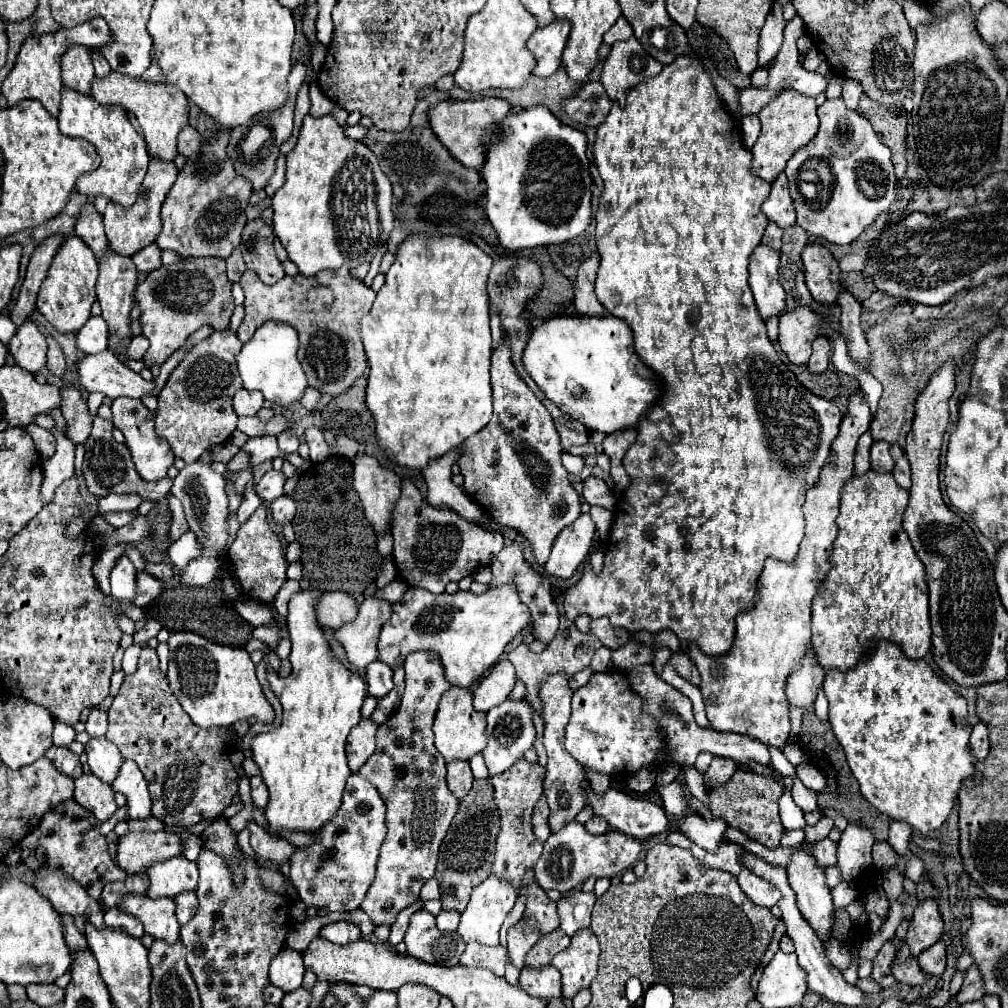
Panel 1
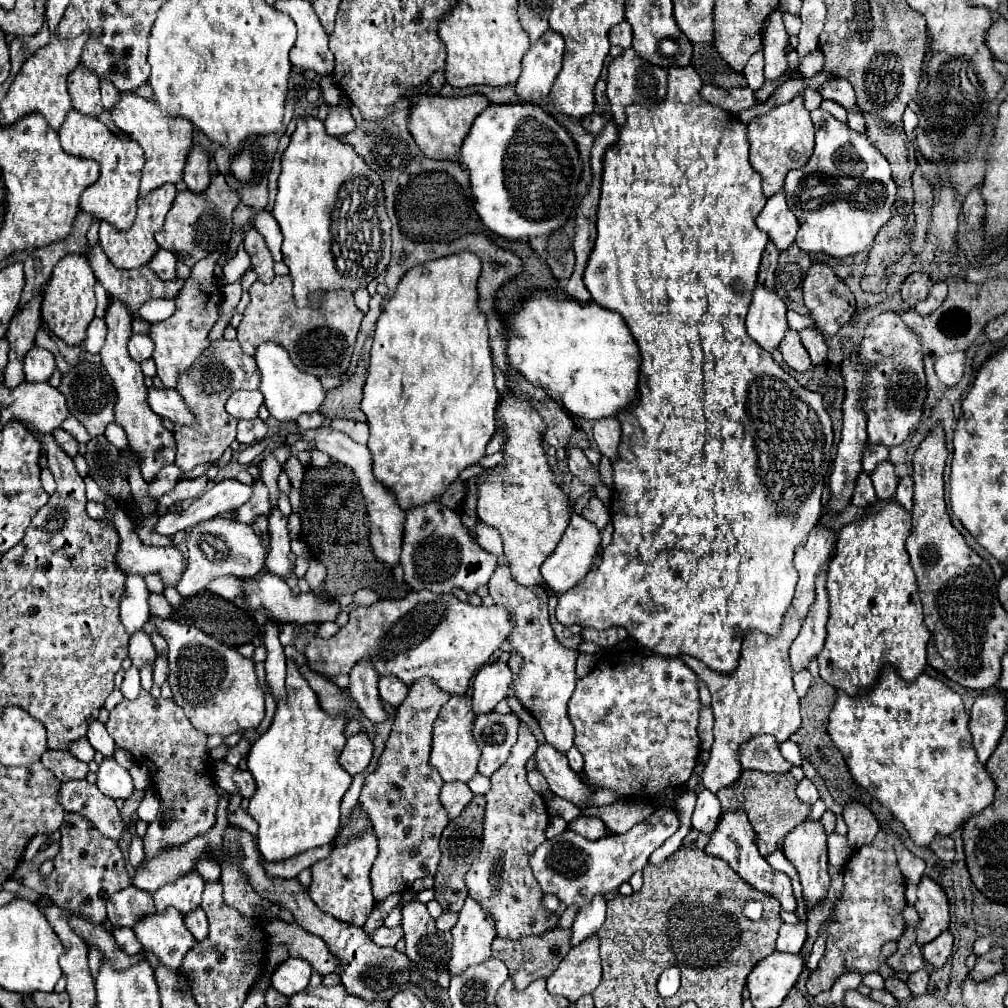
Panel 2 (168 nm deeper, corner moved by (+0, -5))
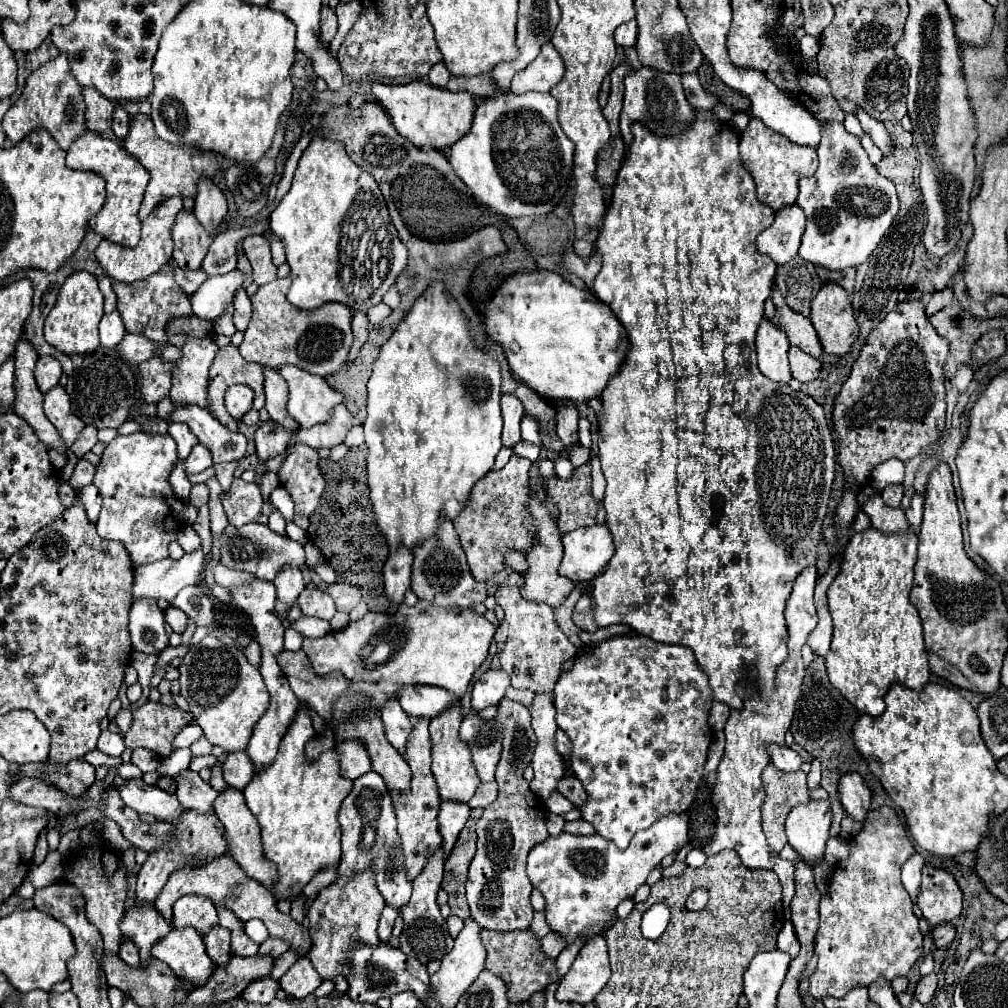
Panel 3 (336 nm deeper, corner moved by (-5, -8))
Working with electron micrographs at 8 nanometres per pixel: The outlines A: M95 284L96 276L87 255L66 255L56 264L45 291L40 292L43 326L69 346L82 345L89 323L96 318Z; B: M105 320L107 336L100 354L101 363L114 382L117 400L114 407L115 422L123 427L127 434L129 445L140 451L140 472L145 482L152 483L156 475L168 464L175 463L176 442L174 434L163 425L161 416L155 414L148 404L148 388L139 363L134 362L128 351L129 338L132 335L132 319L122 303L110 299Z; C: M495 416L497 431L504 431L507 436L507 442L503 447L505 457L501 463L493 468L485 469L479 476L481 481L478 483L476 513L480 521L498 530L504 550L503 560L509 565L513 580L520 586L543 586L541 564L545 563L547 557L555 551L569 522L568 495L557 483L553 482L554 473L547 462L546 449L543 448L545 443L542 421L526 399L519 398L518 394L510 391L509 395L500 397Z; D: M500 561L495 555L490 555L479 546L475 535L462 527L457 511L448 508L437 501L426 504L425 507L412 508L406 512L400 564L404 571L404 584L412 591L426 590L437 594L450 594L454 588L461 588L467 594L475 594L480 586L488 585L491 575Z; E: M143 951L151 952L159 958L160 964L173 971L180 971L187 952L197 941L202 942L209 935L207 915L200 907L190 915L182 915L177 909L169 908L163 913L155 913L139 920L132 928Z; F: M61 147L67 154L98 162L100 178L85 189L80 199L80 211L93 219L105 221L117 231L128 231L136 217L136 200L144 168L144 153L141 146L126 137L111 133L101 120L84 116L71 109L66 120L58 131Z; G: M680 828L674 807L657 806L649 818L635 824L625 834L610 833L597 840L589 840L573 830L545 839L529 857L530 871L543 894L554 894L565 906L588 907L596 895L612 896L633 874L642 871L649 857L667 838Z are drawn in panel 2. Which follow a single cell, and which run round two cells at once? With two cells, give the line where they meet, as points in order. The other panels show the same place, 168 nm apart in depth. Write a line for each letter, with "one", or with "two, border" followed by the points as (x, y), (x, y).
A: one
B: one
C: one
D: one
E: two, border (184, 915), (184, 924), (198, 940)
F: one
G: one

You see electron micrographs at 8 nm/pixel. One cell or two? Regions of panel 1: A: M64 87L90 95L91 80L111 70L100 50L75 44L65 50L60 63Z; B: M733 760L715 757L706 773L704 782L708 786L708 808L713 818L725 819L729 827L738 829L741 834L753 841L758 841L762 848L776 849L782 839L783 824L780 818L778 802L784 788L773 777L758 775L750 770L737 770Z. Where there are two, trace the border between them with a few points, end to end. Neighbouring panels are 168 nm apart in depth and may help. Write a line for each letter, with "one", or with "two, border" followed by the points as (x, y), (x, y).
A: two, border (89, 48), (88, 51), (95, 75)
B: two, border (736, 769), (724, 783), (708, 788)

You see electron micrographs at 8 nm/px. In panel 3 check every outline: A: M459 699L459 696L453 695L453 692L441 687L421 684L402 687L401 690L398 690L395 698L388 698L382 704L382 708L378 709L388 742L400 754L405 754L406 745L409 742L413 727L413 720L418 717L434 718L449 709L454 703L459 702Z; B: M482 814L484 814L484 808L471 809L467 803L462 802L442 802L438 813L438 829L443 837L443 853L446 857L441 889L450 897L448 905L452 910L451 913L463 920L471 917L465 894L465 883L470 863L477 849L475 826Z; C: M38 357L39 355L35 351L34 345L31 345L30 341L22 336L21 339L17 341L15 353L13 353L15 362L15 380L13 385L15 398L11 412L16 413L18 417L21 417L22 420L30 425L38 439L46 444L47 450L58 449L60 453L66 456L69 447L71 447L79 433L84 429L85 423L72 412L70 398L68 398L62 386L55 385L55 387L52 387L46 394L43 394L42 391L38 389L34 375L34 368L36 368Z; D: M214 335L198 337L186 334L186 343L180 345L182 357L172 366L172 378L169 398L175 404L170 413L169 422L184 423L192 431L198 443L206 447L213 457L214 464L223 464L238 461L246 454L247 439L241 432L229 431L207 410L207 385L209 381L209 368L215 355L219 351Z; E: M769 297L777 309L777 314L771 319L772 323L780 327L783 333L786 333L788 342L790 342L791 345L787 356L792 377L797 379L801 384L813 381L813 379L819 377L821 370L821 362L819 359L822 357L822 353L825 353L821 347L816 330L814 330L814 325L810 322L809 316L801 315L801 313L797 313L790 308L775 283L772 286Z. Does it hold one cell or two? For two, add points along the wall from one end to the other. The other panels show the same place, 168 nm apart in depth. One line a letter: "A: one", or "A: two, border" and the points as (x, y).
A: two, border (396, 697), (399, 706), (413, 719)
B: two, border (471, 809), (467, 821), (461, 828), (446, 857)
C: two, border (44, 394), (42, 402), (43, 413), (68, 447)
D: two, border (175, 405), (197, 404), (206, 408)
E: two, border (791, 346), (798, 346), (807, 354), (818, 359)

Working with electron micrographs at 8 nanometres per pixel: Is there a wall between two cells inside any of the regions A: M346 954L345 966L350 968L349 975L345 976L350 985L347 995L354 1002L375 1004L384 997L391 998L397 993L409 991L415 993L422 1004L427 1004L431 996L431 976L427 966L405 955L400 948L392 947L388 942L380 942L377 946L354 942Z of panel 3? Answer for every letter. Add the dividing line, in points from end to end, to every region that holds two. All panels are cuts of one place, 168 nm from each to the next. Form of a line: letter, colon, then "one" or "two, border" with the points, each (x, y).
A: one

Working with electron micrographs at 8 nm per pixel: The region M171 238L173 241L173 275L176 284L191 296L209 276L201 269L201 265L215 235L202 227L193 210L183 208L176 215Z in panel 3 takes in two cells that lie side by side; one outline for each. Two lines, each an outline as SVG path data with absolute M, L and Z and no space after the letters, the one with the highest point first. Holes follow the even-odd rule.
M183 208L176 215L171 238L173 241L172 264L182 270L198 270L206 258L215 235L202 227L193 210Z
M175 265L173 266L173 275L176 284L189 296L199 289L209 276L201 268L198 270L182 270Z

